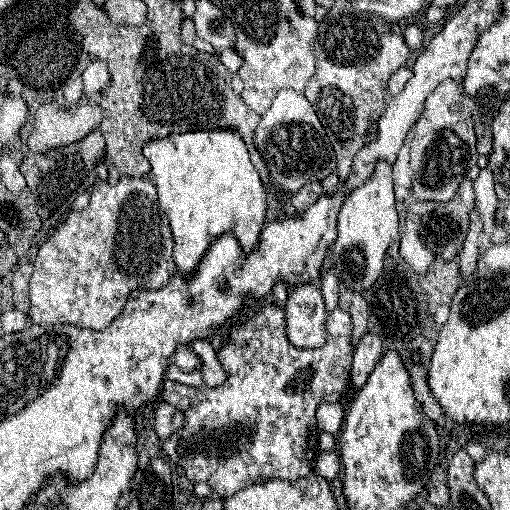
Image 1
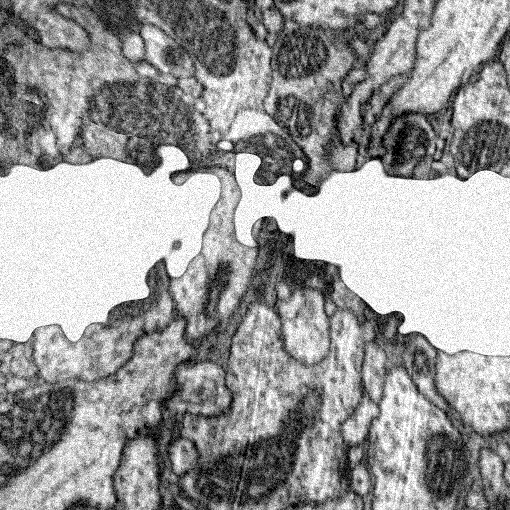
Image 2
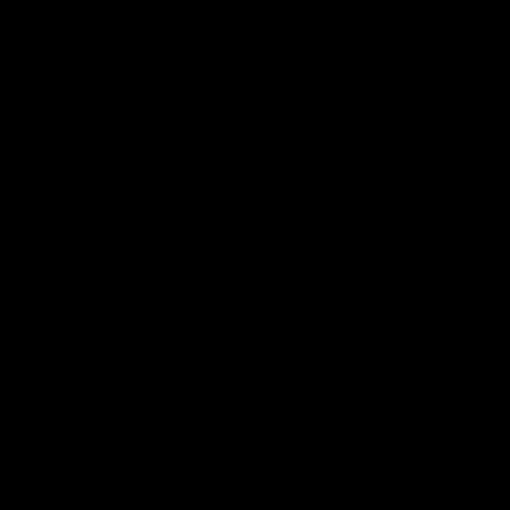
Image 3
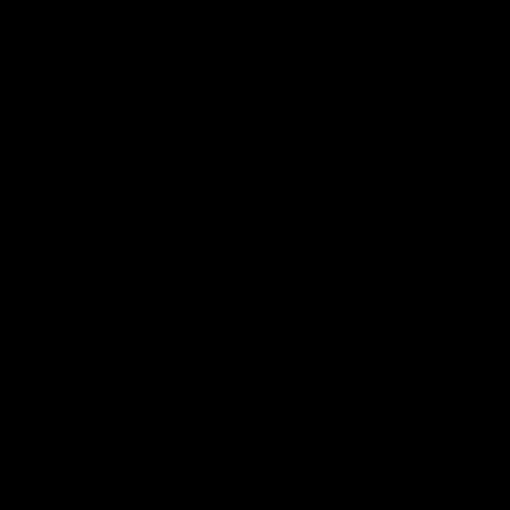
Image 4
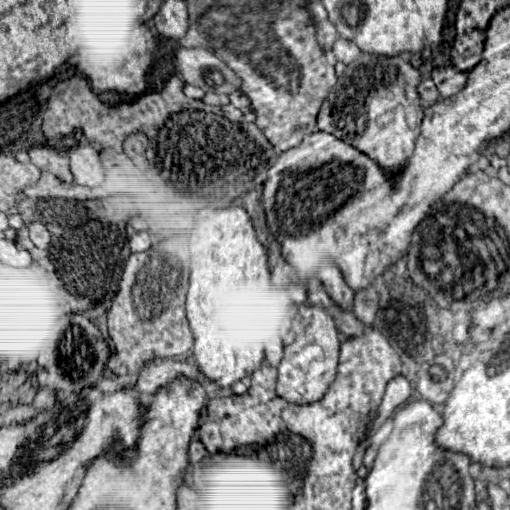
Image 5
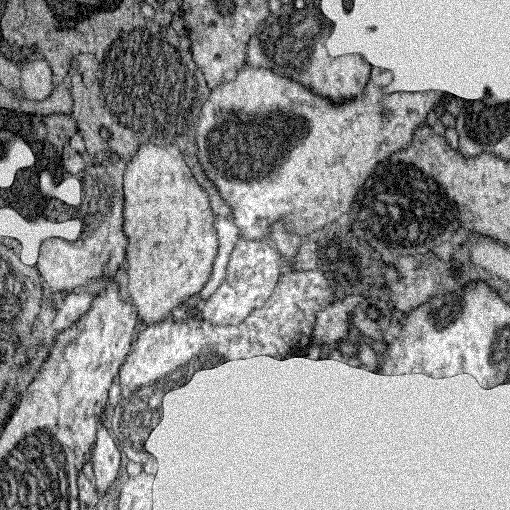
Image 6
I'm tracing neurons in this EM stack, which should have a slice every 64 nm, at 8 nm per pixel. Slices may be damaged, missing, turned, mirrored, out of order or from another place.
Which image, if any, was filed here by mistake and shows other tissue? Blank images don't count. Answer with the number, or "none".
none

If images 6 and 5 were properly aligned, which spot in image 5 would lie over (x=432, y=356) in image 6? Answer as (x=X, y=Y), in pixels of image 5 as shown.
(x=480, y=407)

